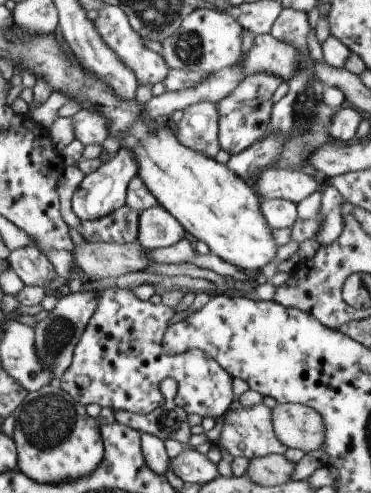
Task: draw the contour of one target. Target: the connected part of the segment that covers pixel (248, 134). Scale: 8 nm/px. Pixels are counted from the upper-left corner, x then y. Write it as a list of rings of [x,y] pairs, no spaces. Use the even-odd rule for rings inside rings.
[[[258,73],[242,81],[231,95],[214,103],[218,113],[219,145],[230,156],[241,153],[255,145],[270,133],[269,122],[274,106],[272,97],[283,80],[276,75]]]

